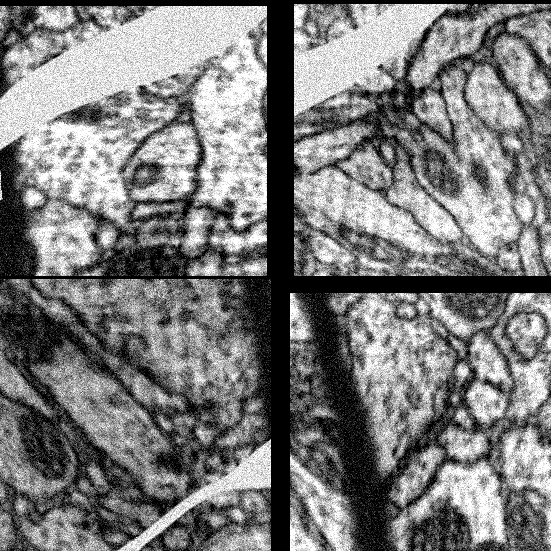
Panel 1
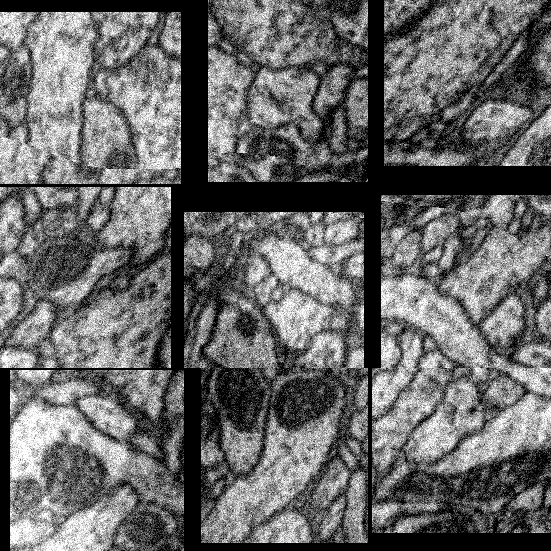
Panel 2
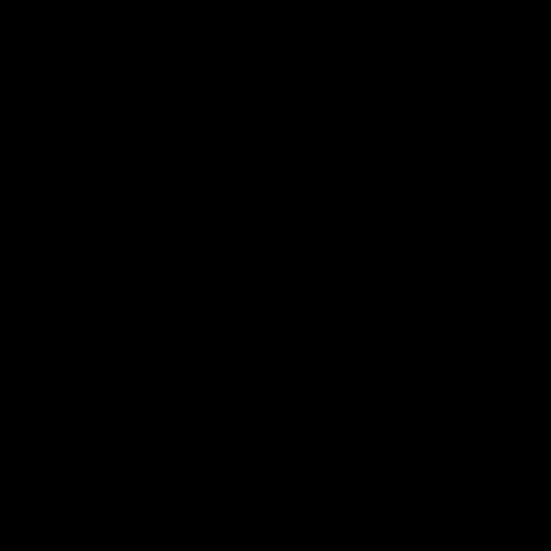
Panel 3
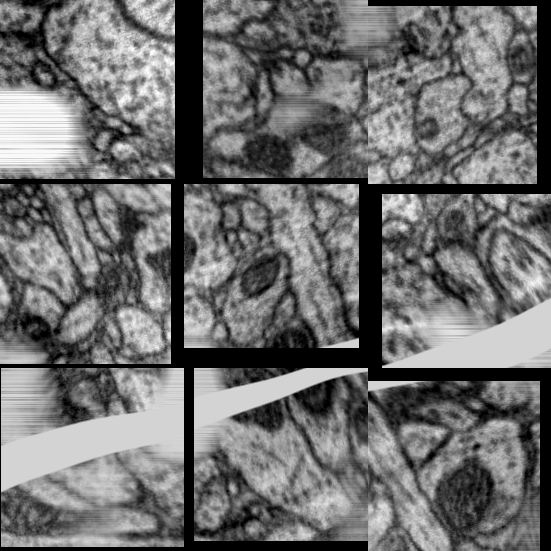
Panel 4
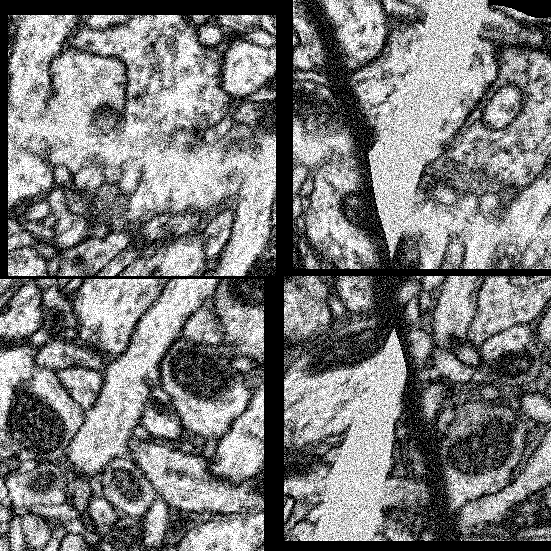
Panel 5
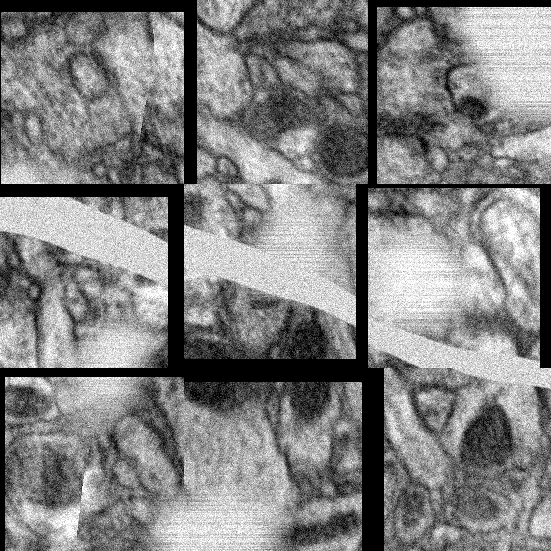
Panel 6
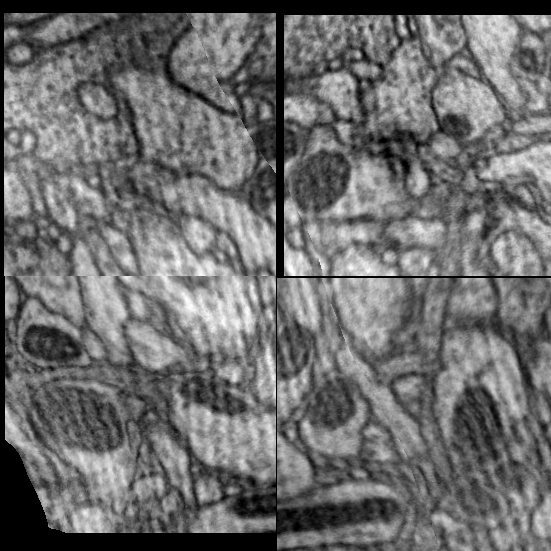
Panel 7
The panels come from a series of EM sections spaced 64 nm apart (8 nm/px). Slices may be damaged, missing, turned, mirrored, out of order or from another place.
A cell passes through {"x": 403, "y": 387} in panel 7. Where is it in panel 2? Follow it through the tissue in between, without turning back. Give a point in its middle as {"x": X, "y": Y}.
{"x": 103, "y": 412}

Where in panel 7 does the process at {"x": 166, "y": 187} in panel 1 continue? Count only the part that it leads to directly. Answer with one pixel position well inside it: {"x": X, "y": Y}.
{"x": 468, "y": 106}

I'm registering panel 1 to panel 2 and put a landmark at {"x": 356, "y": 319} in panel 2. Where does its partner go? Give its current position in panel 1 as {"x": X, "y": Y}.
{"x": 480, "y": 32}

